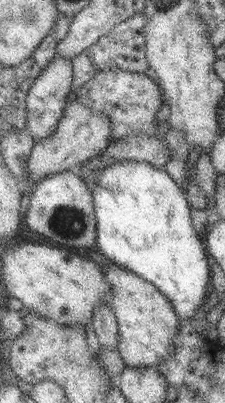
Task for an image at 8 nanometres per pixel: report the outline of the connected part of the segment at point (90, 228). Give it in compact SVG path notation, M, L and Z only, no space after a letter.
M64 170L42 178L29 195L30 205L23 218L33 232L50 238L57 244L67 244L74 250L78 247L89 248L96 244L94 196L84 180L73 170Z

